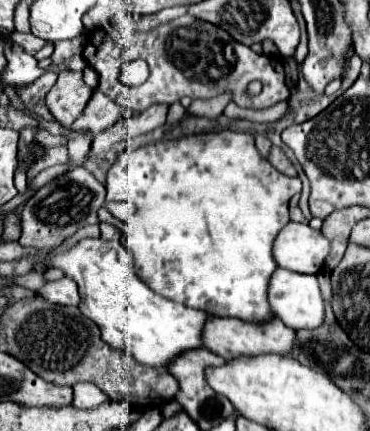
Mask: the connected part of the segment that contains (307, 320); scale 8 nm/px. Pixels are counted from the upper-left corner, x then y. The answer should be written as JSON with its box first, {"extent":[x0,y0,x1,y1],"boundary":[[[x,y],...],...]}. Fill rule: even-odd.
{"extent":[267,268,323,330],"boundary":[[[277,268],[271,274],[269,280],[269,288],[267,288],[267,298],[269,298],[269,308],[271,312],[289,328],[299,330],[299,328],[317,328],[319,324],[323,324],[323,298],[321,298],[321,290],[317,284],[315,276],[309,274],[297,274],[285,268]]]}

